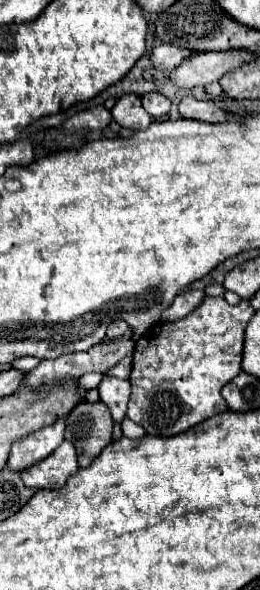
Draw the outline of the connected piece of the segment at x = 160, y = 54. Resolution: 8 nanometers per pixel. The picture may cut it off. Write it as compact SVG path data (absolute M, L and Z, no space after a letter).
M158 44L152 52L152 66L158 70L174 70L180 62L194 56L196 50L186 46L172 46L172 44Z

